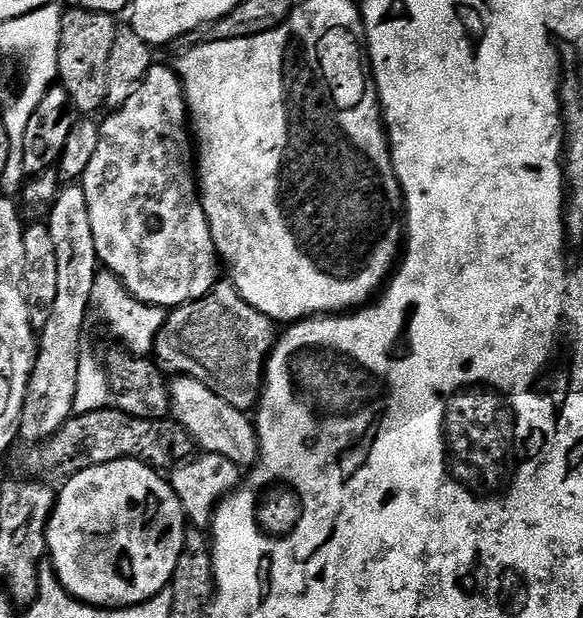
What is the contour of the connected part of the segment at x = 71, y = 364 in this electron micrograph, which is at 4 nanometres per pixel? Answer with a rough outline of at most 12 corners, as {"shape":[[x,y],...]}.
{"shape":[[83,185],[46,225],[58,296],[38,331],[18,434],[44,441],[73,417],[98,273]]}

